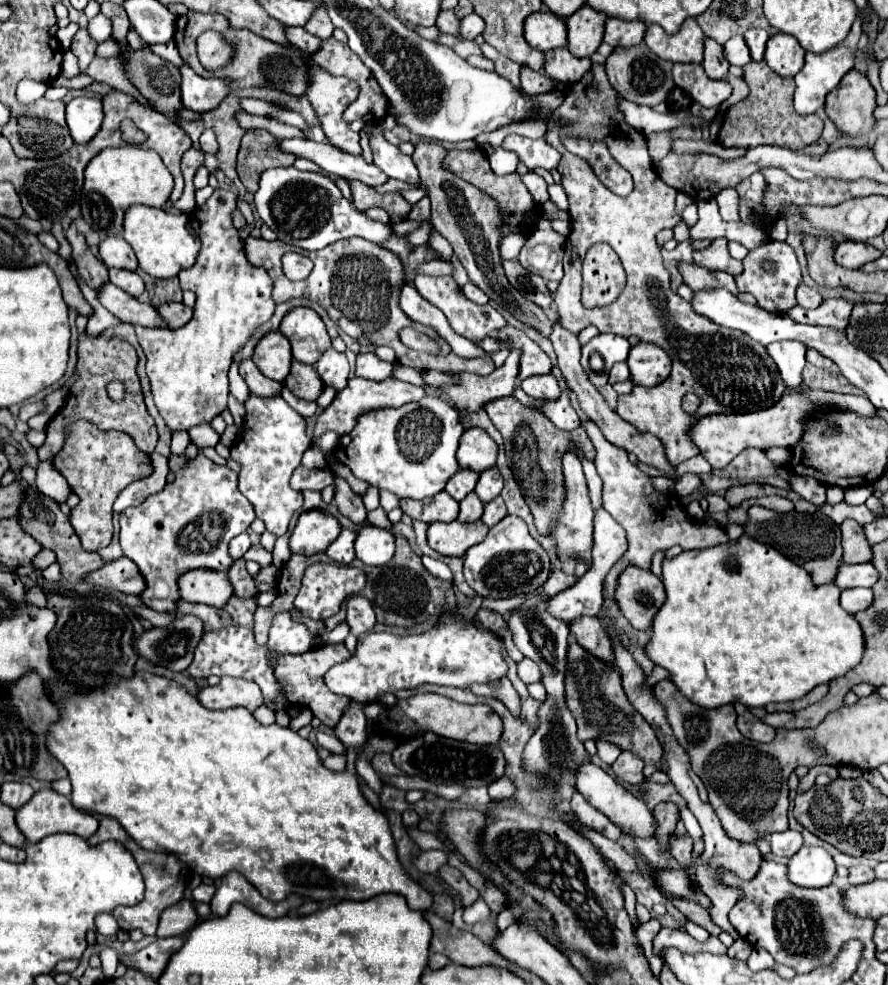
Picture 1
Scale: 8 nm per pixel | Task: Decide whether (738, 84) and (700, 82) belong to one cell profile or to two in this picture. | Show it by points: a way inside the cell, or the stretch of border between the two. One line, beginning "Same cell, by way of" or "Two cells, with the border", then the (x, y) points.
Two cells, with the border (719, 108), (720, 105), (724, 103), (724, 101), (727, 101), (730, 98), (731, 95), (731, 85), (725, 79)

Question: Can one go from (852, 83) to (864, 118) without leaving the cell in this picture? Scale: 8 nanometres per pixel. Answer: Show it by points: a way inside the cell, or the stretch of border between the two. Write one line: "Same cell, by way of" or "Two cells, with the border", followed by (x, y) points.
Same cell, by way of (860, 100)

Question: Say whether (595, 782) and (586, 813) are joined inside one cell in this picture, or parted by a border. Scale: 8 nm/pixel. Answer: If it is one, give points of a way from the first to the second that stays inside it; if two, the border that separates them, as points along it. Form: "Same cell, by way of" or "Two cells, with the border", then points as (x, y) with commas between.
Two cells, with the border (577, 790), (592, 807), (601, 811), (601, 814), (608, 817), (612, 823), (615, 823), (617, 828), (623, 831), (623, 834)

